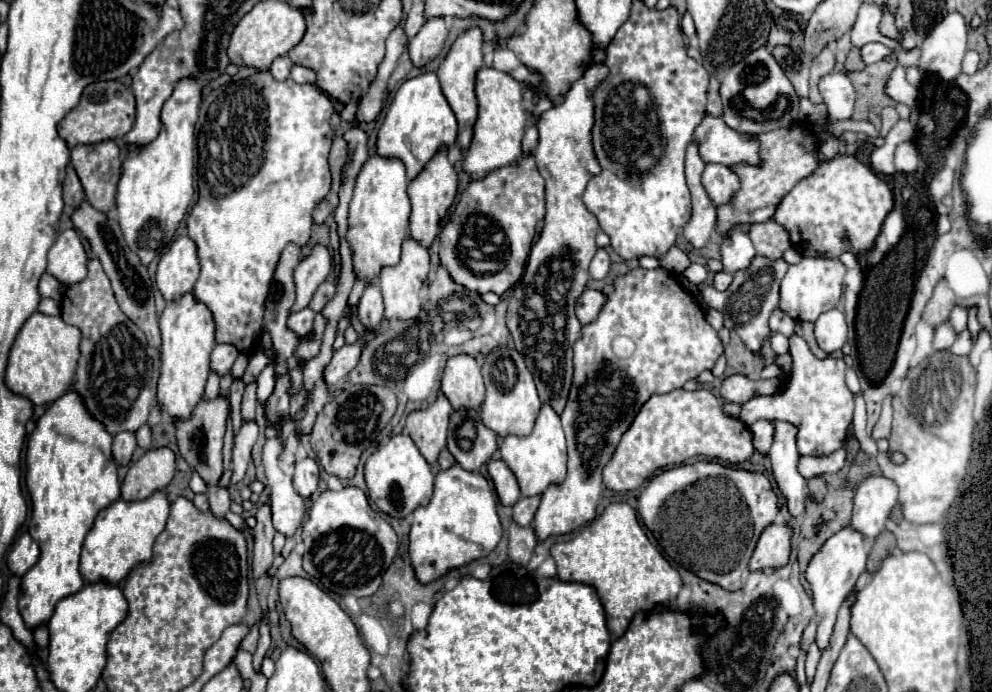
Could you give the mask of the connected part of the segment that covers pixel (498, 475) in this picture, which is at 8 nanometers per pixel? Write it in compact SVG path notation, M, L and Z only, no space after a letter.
M488 461L488 475L494 481L498 499L502 505L514 505L520 497L520 489L514 473L504 461Z

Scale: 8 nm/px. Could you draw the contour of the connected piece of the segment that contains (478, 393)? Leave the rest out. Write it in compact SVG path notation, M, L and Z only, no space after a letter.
M470 355L450 357L442 377L442 393L456 411L480 409L484 401L484 381L478 361Z

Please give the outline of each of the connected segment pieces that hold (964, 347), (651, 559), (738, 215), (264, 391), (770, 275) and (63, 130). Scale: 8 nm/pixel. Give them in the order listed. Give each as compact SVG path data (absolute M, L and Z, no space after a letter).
M964 329L964 331L960 333L960 337L954 341L954 345L952 345L950 349L952 349L952 353L956 353L956 355L968 355L968 353L972 351L972 347L974 347L972 333L970 333L968 329Z
M612 503L590 525L582 527L570 541L556 543L552 557L558 567L560 581L576 581L592 585L606 605L606 623L614 637L626 633L638 611L672 603L682 587L680 573L650 542L636 519L636 511L628 503Z
M796 125L788 129L776 129L772 133L758 135L762 143L762 167L748 167L748 165L734 165L732 169L740 175L742 187L728 205L720 205L718 211L718 233L734 225L748 225L748 223L762 223L768 221L784 197L800 179L816 169L816 157L812 153L814 143L800 143L796 141Z
M268 347L264 349L264 355L268 355L268 365L264 367L264 371L258 375L258 401L264 403L268 399L268 393L272 393L272 385L274 385L274 349Z
M756 255L748 269L734 273L732 285L726 291L718 291L714 287L706 287L702 291L708 307L714 307L716 311L720 311L724 315L724 327L736 331L750 351L758 351L762 347L762 343L766 341L766 337L770 335L768 319L770 319L772 311L778 309L780 281L786 275L786 271L788 271L788 263L784 259L772 261L764 255Z
M98 81L98 83L90 83L82 91L78 107L74 107L58 123L58 135L72 149L72 147L82 145L82 143L100 143L106 139L124 137L132 129L134 119L136 119L134 95L120 81Z

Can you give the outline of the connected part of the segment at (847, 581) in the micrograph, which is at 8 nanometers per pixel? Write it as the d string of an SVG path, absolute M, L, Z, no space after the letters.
M846 525L838 533L834 533L828 541L824 541L824 545L812 555L812 559L806 567L804 575L812 589L814 609L822 617L822 621L818 625L818 635L816 635L816 643L820 649L826 649L826 645L828 645L828 639L830 639L834 623L836 623L836 613L838 613L842 601L852 591L858 575L862 571L866 571L868 547L870 547L870 541L858 529L854 529L852 525Z

